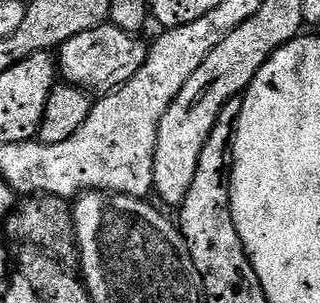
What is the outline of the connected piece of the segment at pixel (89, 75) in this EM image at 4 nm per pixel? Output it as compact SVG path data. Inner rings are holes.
M97 25L88 31L80 31L80 35L72 35L56 50L56 69L61 80L67 85L77 85L85 93L91 95L105 95L114 92L146 61L148 52L147 42L142 42L141 36L120 31L120 27L111 25Z

